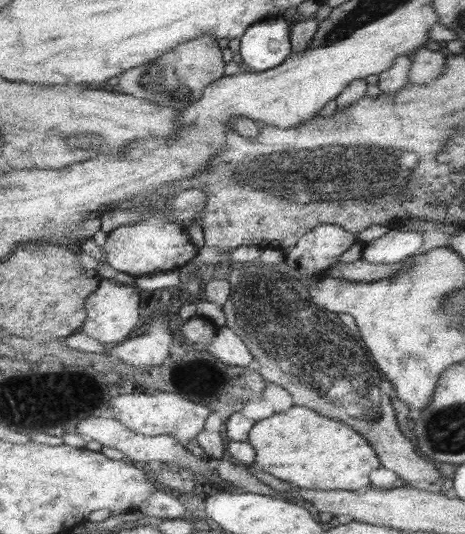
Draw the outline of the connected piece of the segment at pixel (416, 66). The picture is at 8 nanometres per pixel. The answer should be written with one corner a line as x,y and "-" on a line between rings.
420,48
412,56
413,67
409,74
409,81
414,85
426,85
436,81
445,68
448,56
432,49

